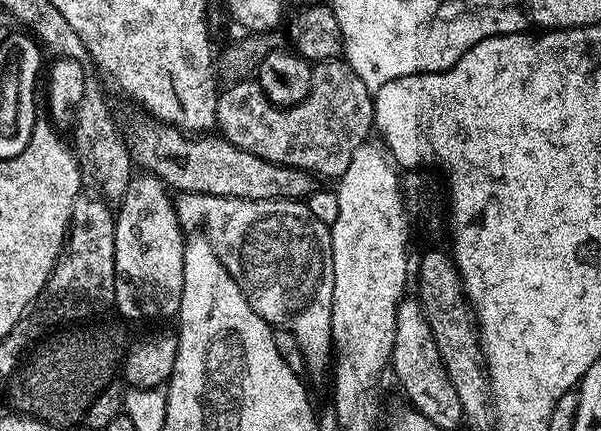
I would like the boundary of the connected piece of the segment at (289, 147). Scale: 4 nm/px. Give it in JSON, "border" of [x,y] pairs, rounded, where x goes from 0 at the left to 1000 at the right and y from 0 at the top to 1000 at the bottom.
{"border":[[[569,135],[539,137],[522,148],[517,211],[491,248],[458,248],[441,225],[423,181],[404,183],[386,202],[371,202],[361,234],[358,295],[369,320],[389,341],[408,346],[441,374],[471,378],[516,397],[526,408],[546,406],[551,420],[581,392],[587,355],[612,329],[624,281],[619,204],[594,179]]]}

